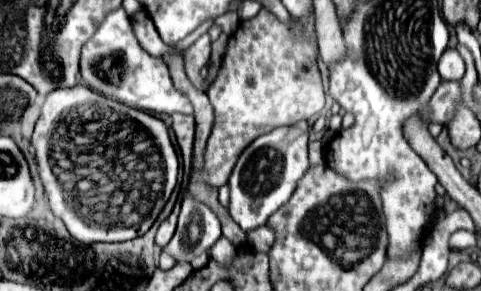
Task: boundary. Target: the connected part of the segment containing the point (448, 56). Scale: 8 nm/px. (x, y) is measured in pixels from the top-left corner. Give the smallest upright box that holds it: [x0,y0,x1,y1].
[438,49,464,81]

